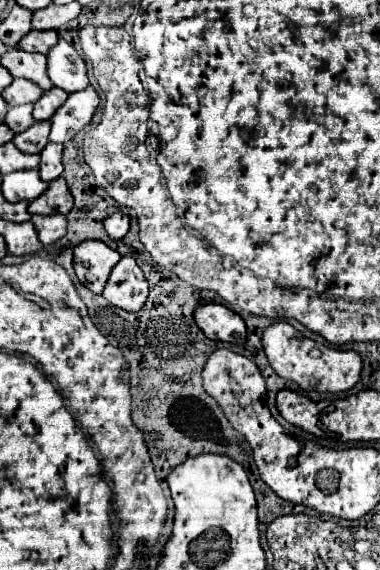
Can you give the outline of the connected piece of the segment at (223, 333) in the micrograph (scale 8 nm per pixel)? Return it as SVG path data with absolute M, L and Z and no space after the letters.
M205 304L197 308L195 322L211 340L233 344L237 338L247 336L243 318L221 304Z

